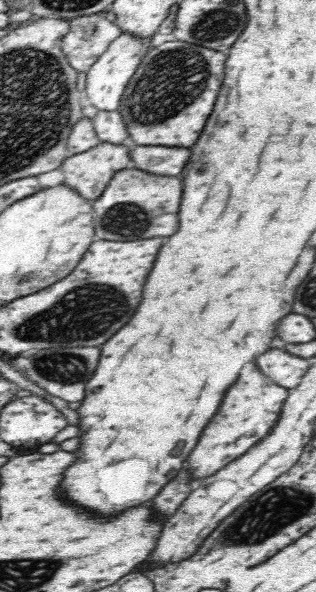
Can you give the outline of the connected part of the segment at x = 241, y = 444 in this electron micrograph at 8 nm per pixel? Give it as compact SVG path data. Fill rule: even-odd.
M247 362L240 370L239 378L229 390L223 390L225 398L219 412L211 418L203 430L197 446L189 454L189 470L195 478L207 478L220 468L241 456L262 438L265 438L281 414L289 389L265 378L254 362Z

